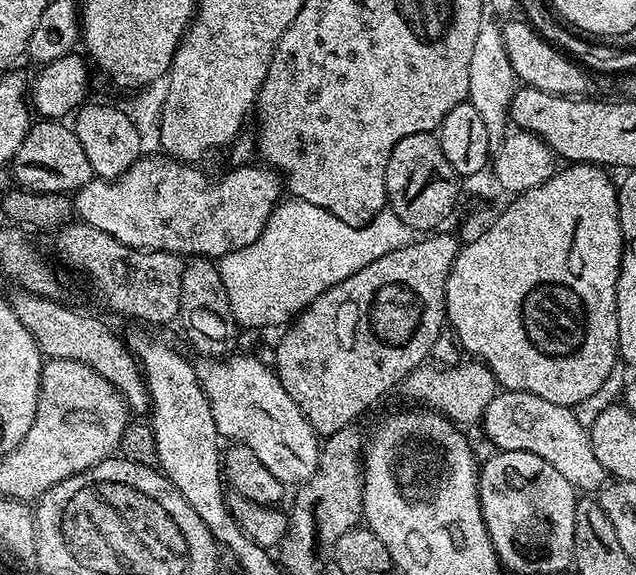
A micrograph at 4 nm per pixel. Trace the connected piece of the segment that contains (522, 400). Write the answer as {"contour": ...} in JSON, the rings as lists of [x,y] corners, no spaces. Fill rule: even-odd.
{"contour":[[[497,390],[496,395],[486,405],[486,413],[482,421],[490,421],[490,429],[494,427],[496,433],[496,413],[504,415],[504,411],[530,411],[522,413],[520,419],[520,437],[516,433],[514,437],[506,437],[512,445],[512,451],[525,451],[534,453],[534,457],[542,457],[542,461],[554,465],[566,481],[575,487],[580,493],[596,493],[609,482],[610,476],[604,470],[602,461],[594,457],[592,448],[592,437],[587,426],[580,424],[577,412],[570,407],[554,405],[554,401],[546,401],[543,397],[534,397],[534,393],[522,393],[521,391]],[[593,491],[593,492],[592,492]]]}

